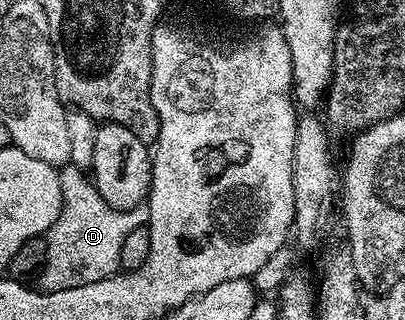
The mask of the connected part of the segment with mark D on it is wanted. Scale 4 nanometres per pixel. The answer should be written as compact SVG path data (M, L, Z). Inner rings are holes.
M65 165L58 170L60 176L60 188L62 189L62 211L60 216L56 220L56 224L52 224L52 228L47 230L44 237L47 242L46 248L46 262L43 263L40 271L41 289L49 292L51 290L67 290L68 288L80 288L84 284L96 284L96 280L104 280L105 278L111 278L113 274L119 273L120 270L120 248L124 245L124 236L128 236L128 232L132 232L132 228L137 226L145 226L149 223L150 212L145 205L137 206L131 210L117 210L112 208L112 204L108 204L104 200L104 196L100 196L100 192L94 187L93 181L84 173L80 168L76 168L72 165Z

